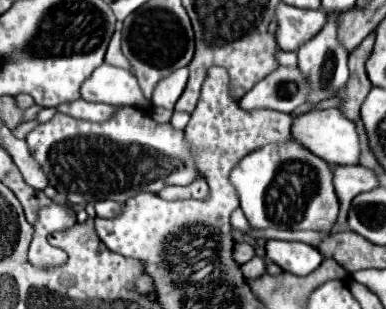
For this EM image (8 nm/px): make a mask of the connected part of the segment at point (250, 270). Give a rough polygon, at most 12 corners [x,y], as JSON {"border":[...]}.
{"border":[[255,256],[241,266],[245,278],[251,280],[265,274],[263,258]]}

